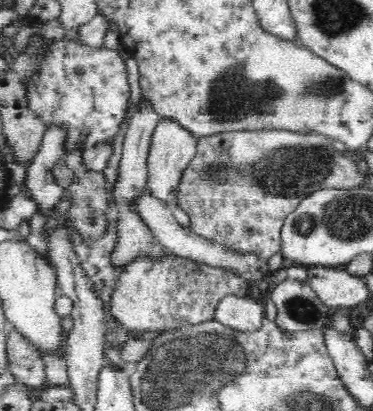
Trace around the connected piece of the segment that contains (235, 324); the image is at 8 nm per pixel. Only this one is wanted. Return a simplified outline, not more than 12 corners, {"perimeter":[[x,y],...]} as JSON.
{"perimeter":[[225,295],[214,321],[234,332],[260,329],[264,309],[250,296]]}

